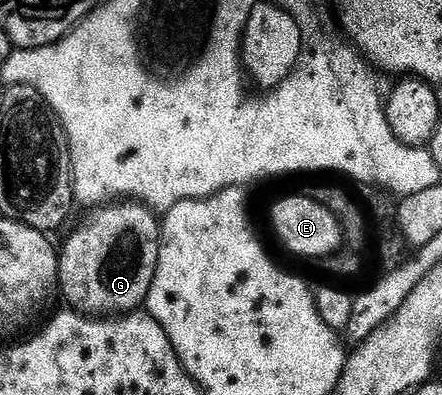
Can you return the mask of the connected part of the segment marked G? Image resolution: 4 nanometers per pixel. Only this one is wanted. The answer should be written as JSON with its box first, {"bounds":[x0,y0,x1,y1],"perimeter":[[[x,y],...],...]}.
{"bounds":[57,201,160,317],"perimeter":[[[112,201],[88,215],[58,252],[57,287],[67,298],[66,306],[92,317],[118,317],[140,310],[157,273],[160,216],[138,201]]]}

